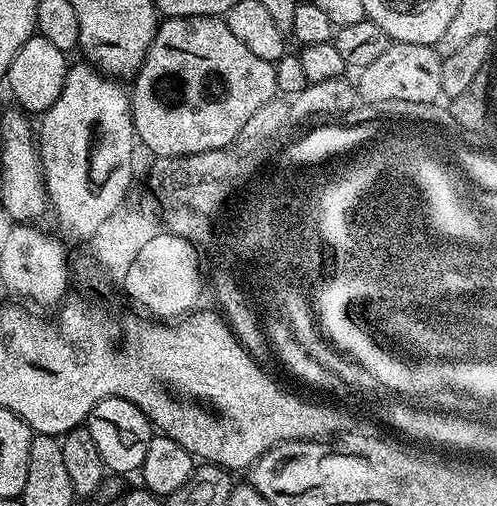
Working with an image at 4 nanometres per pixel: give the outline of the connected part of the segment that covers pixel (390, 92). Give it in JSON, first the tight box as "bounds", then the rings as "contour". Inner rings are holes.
{"bounds":[358,42,442,105],"contour":[[[389,42],[386,53],[381,53],[374,61],[370,61],[370,65],[359,68],[358,75],[358,95],[361,100],[428,105],[441,98],[442,56],[433,45]]]}

